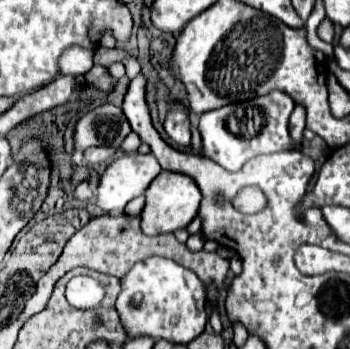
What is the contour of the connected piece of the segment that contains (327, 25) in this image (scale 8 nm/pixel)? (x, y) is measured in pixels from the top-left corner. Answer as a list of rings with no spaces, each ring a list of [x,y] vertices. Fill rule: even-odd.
[[[328,17],[318,25],[318,37],[322,41],[326,41],[326,43],[332,43],[332,39],[334,39],[334,23]]]

